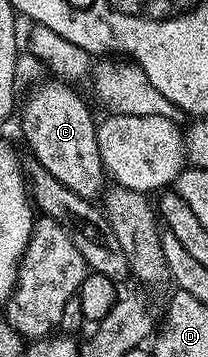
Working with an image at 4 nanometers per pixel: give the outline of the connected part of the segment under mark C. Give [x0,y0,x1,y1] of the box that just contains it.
[24,81,106,199]

